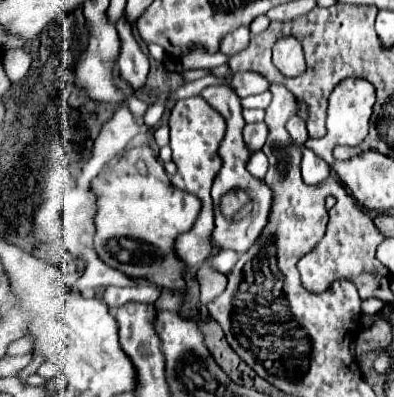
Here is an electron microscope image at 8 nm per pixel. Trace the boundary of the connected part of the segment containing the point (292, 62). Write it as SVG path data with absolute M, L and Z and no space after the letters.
M282 37L272 47L272 63L286 77L302 75L306 69L304 53L294 37Z

